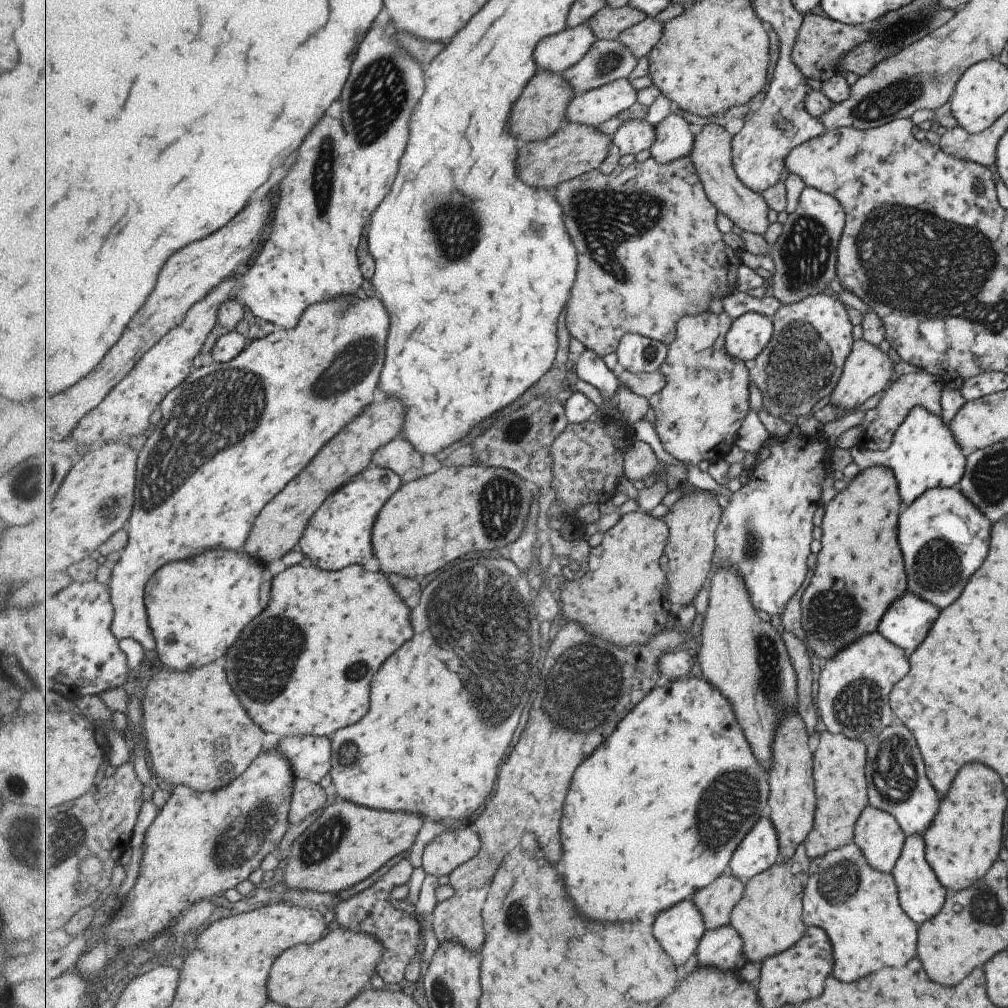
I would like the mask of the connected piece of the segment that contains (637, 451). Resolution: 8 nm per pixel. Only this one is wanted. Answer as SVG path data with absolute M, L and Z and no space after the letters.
M636 441L631 444L624 461L624 474L628 481L643 481L652 476L656 471L659 458L655 456L653 448L644 441Z

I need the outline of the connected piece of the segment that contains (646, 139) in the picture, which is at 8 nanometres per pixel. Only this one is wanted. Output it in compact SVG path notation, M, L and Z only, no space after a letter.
M630 119L623 123L612 136L613 144L619 148L621 155L639 154L643 150L650 151L657 139L657 130L644 119Z

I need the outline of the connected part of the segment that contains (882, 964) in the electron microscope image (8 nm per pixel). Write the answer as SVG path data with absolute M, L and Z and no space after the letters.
M853 842L811 860L809 872L803 890L803 923L806 927L821 927L826 935L831 934L831 942L835 942L835 978L841 982L855 982L875 970L903 966L915 956L915 924L901 911L892 874L871 869Z

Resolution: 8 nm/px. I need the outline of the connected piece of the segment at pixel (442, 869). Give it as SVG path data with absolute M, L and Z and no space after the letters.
M471 828L443 832L426 846L421 867L427 874L437 878L450 876L459 866L481 853L481 842Z

